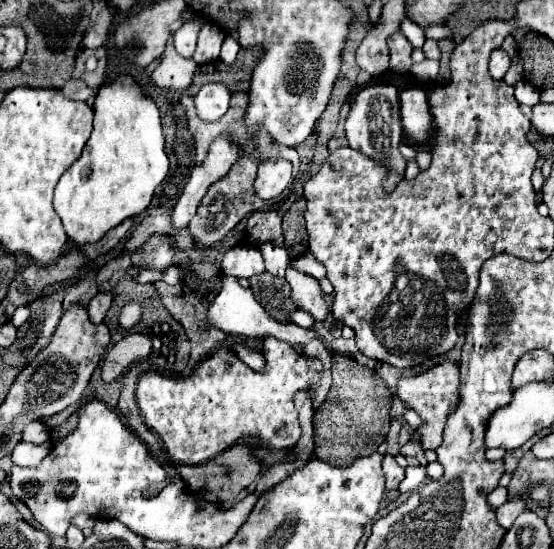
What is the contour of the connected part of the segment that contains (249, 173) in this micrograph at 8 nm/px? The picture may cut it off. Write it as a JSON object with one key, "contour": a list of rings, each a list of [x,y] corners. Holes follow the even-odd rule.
{"contour":[[[244,154],[238,158],[238,162],[232,166],[232,172],[228,172],[224,178],[220,178],[220,182],[214,182],[208,188],[208,194],[204,194],[196,216],[190,220],[188,230],[192,232],[194,240],[204,244],[204,246],[214,246],[218,244],[244,216],[256,212],[256,210],[266,210],[270,208],[276,200],[264,202],[258,198],[258,194],[254,192],[254,178],[256,178],[256,170],[258,164],[252,156]],[[242,170],[242,172],[240,172]]]}

